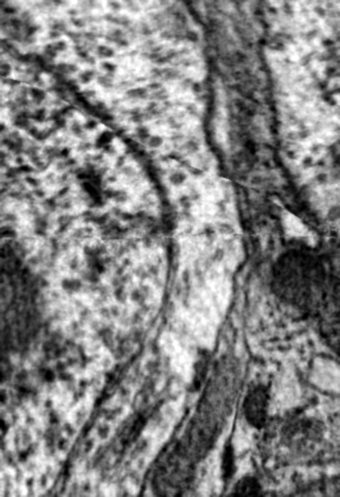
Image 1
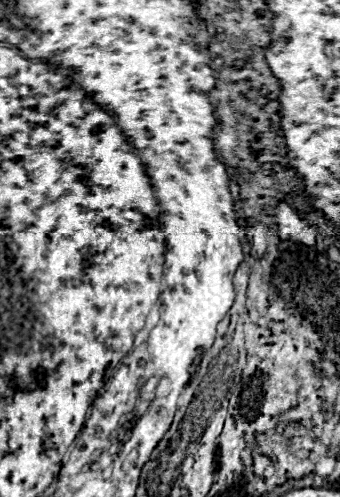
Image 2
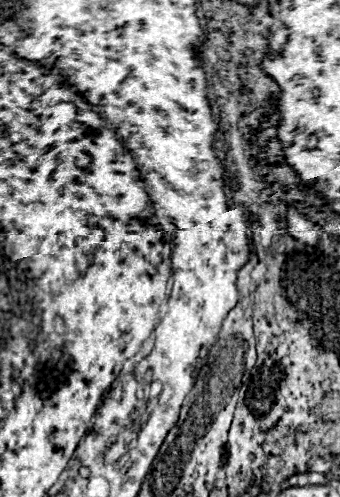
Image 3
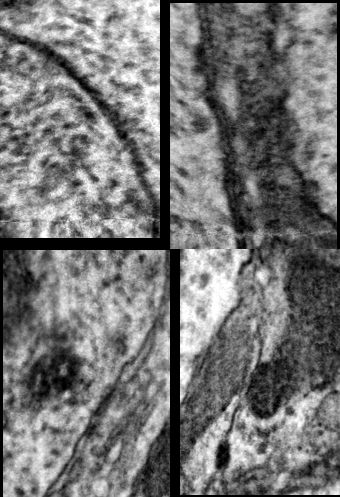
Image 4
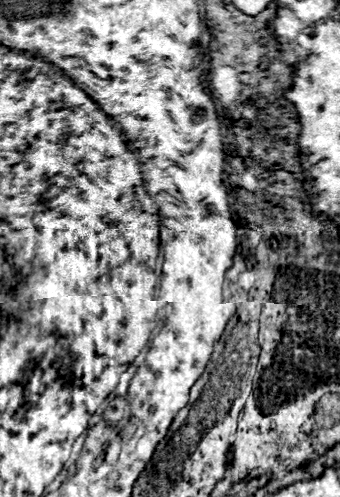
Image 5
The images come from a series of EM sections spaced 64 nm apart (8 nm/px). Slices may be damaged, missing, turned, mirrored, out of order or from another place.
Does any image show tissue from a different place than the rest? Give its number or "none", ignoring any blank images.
none

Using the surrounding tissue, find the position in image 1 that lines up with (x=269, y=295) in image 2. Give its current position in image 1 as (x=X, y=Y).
(x=271, y=299)

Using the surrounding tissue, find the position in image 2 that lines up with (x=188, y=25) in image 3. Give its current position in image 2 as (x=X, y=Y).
(x=195, y=23)

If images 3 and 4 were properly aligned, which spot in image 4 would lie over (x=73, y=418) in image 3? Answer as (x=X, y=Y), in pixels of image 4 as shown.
(x=72, y=419)

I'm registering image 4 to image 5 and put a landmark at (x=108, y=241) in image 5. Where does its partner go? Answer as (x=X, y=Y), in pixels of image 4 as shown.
(x=105, y=232)

